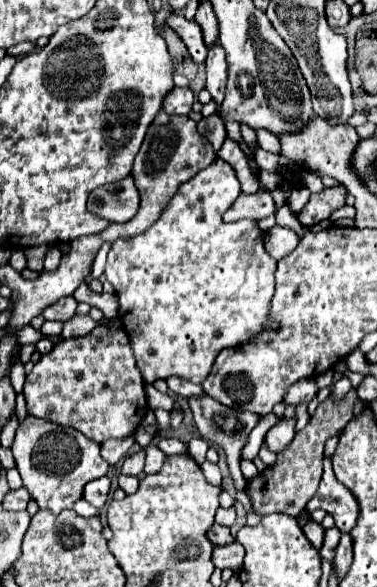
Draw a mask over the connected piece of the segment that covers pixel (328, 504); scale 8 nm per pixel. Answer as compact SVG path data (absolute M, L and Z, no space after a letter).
M324 457L324 475L322 475L318 493L306 505L308 513L314 511L314 509L324 509L326 513L330 513L334 517L340 533L348 533L354 527L354 519L358 519L356 499L334 477L330 457Z

